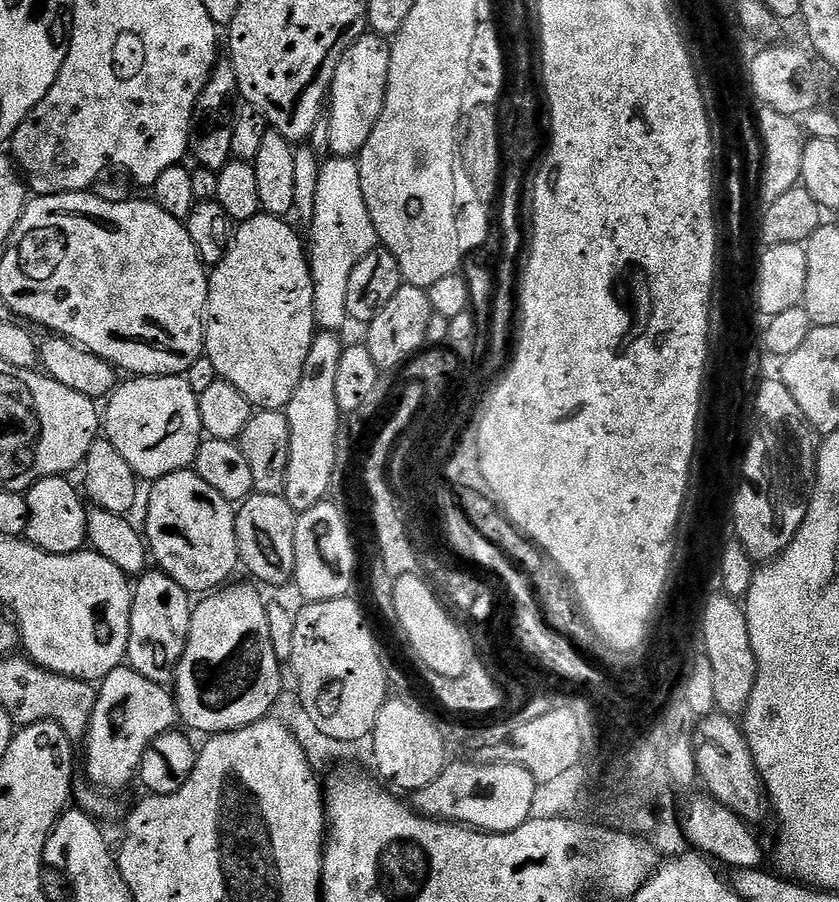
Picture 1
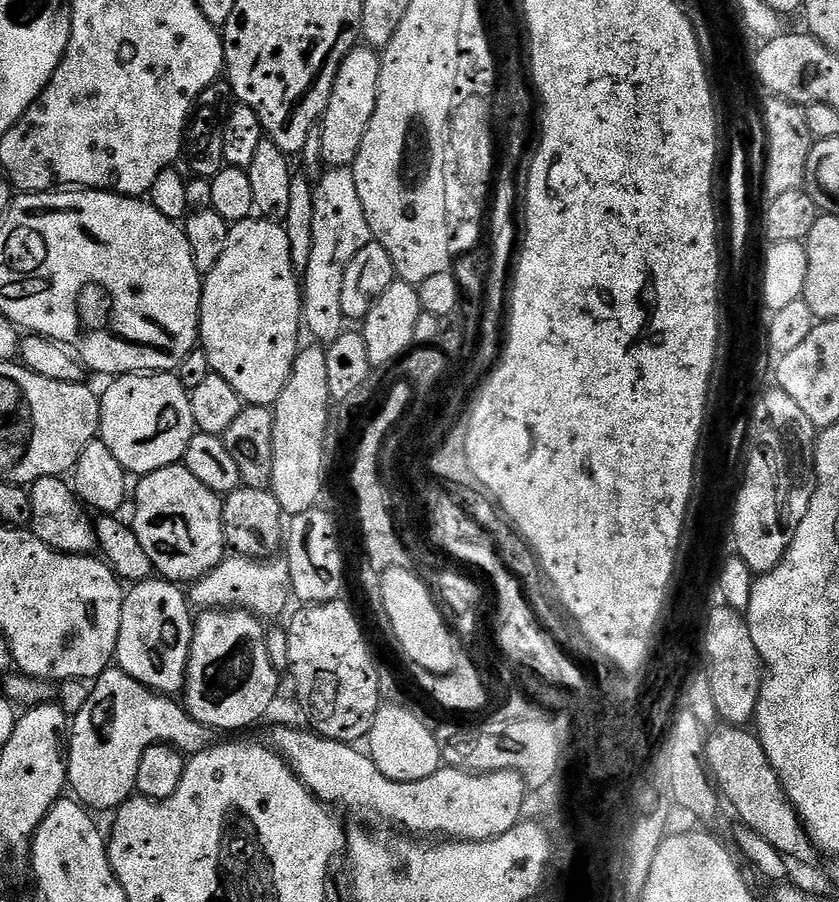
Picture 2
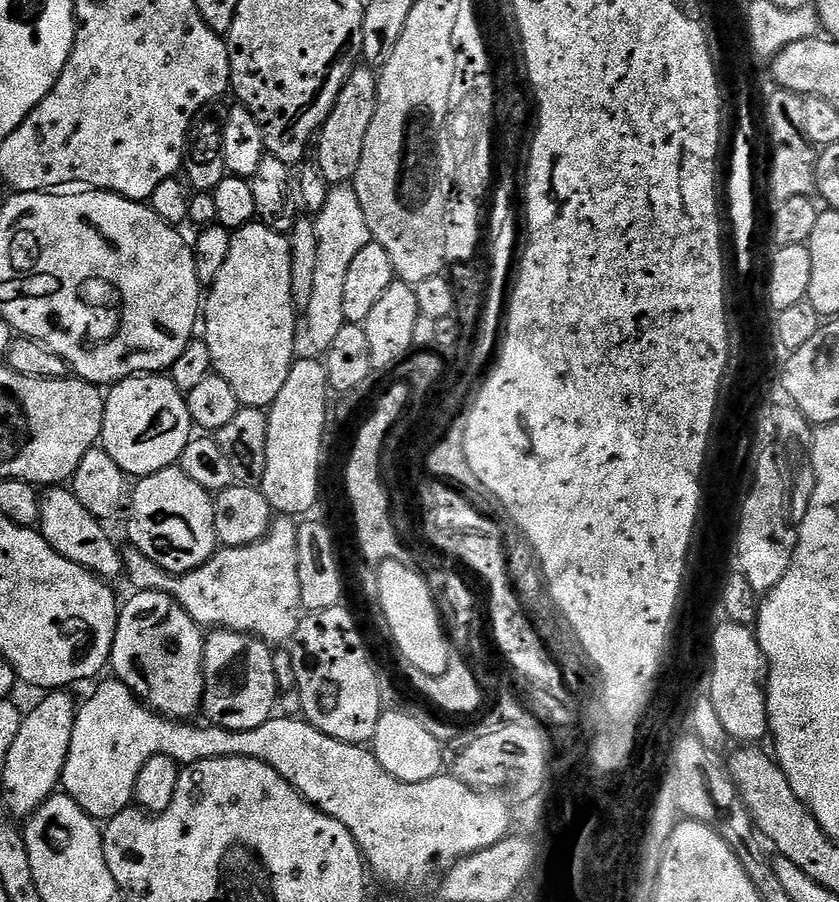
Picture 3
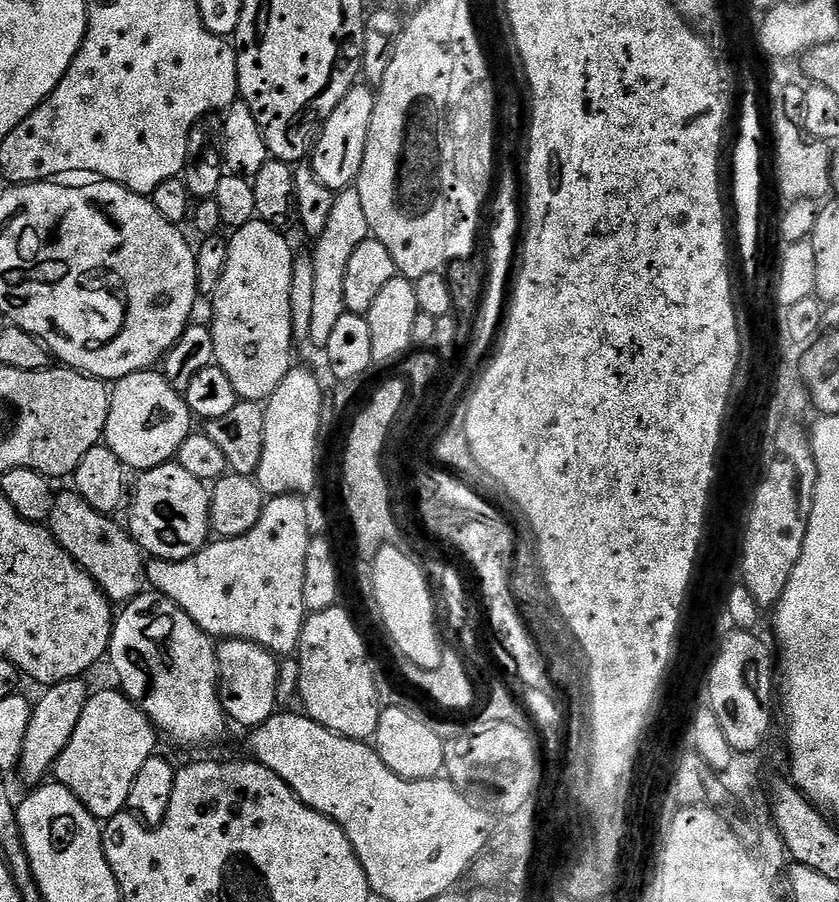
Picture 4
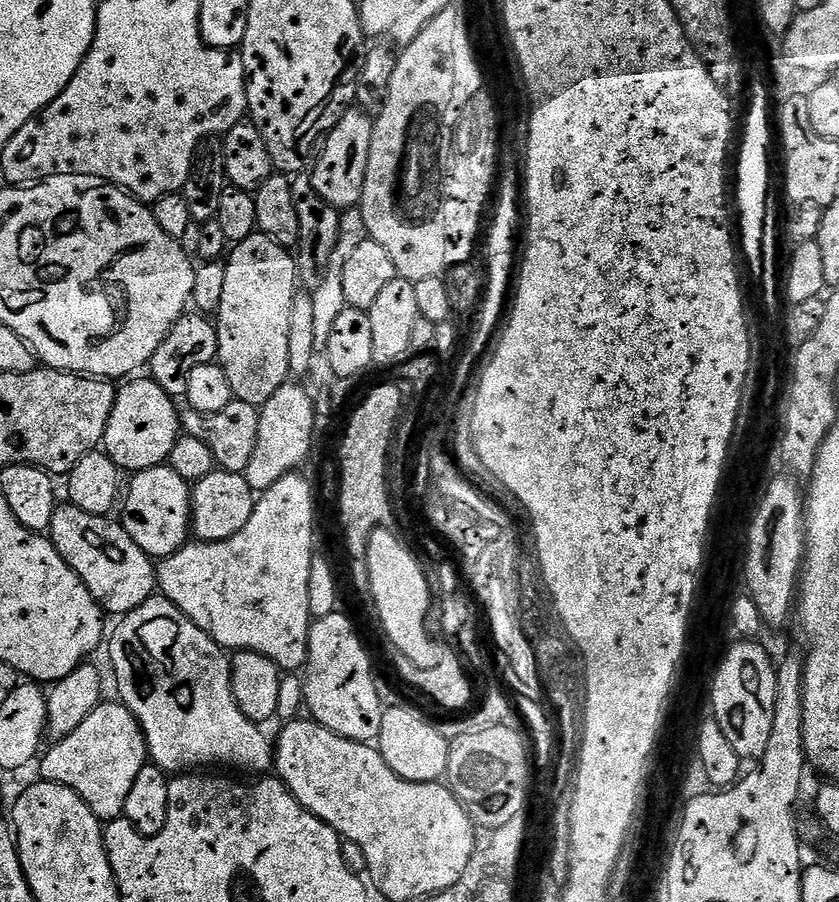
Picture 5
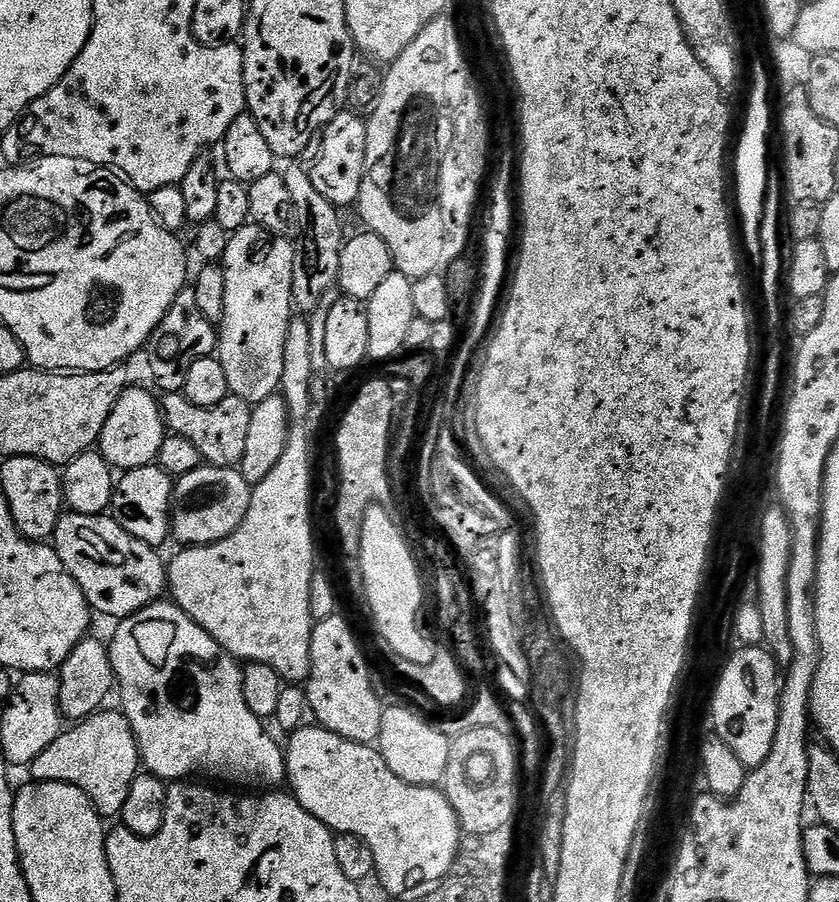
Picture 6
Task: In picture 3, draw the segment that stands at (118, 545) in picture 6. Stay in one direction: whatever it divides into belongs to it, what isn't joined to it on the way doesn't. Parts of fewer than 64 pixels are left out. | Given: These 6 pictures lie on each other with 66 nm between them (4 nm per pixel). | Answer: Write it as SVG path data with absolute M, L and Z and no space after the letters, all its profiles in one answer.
M52 486L47 489L40 497L40 522L41 529L48 528L47 535L50 537L50 543L55 548L59 556L64 556L68 560L73 560L76 564L85 566L97 566L101 577L112 578L112 575L121 567L122 552L116 549L116 544L110 537L104 536L104 528L97 517L90 514L90 510L86 510L86 506L82 506L82 502L78 502L78 498L67 487Z

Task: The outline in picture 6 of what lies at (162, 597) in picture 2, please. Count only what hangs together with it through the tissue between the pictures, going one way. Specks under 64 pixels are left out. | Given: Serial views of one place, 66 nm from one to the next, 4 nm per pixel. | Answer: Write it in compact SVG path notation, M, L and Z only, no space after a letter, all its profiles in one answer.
M154 602L134 615L121 619L116 628L116 633L110 639L110 651L112 653L112 669L116 675L118 696L120 692L120 704L124 716L130 722L132 733L136 736L136 745L140 748L140 758L143 767L152 775L165 782L184 782L189 778L204 778L200 776L213 776L216 780L225 780L228 784L237 784L240 790L276 790L285 783L288 775L288 767L284 761L285 749L280 748L272 741L272 736L267 732L265 721L258 717L246 706L246 694L244 693L244 673L236 657L220 645L217 640L210 638L202 626L198 626L190 619L174 602Z

